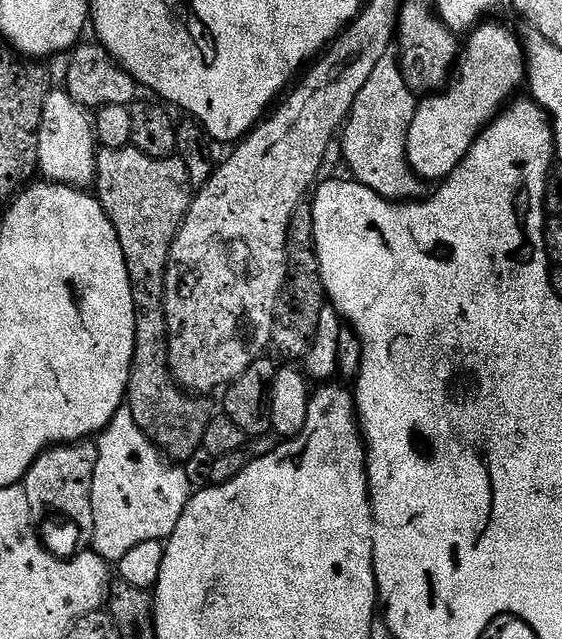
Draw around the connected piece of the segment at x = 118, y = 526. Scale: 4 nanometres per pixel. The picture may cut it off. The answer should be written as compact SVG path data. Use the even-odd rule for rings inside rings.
M128 406L118 408L105 430L98 434L96 443L97 460L92 482L93 538L90 546L102 559L116 564L138 544L148 540L162 542L169 539L192 495L192 487L182 469L185 467L165 460L159 449L140 430Z

